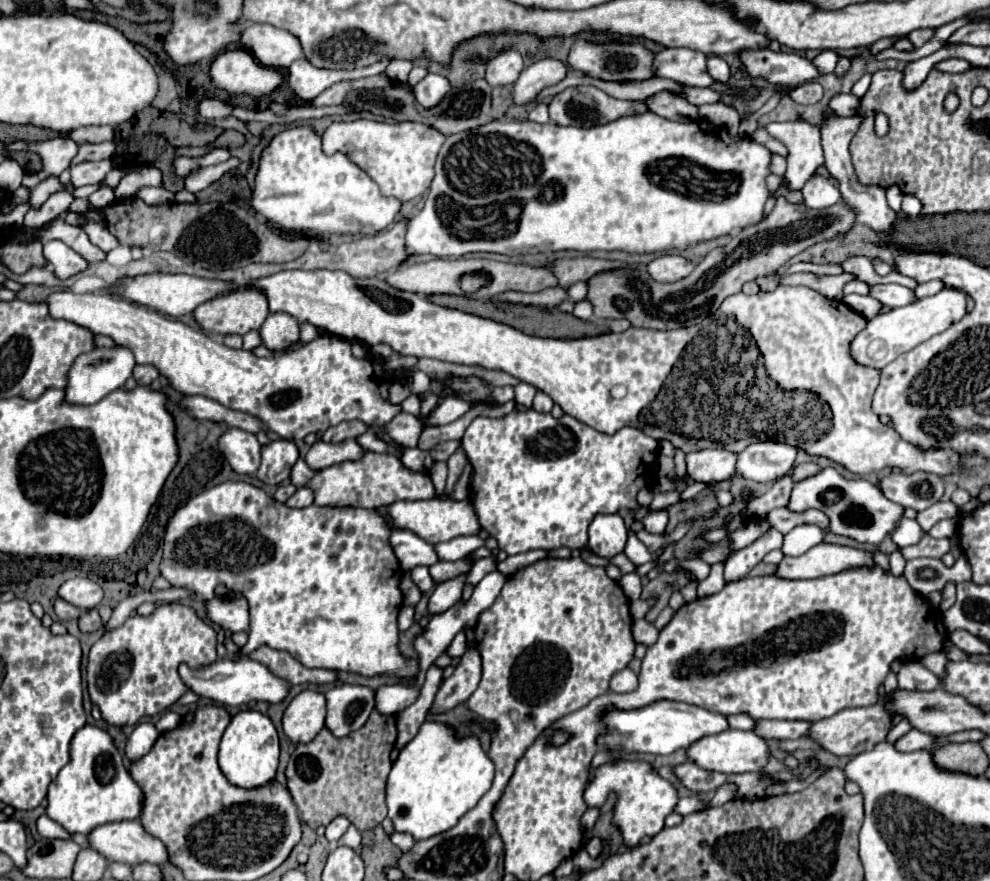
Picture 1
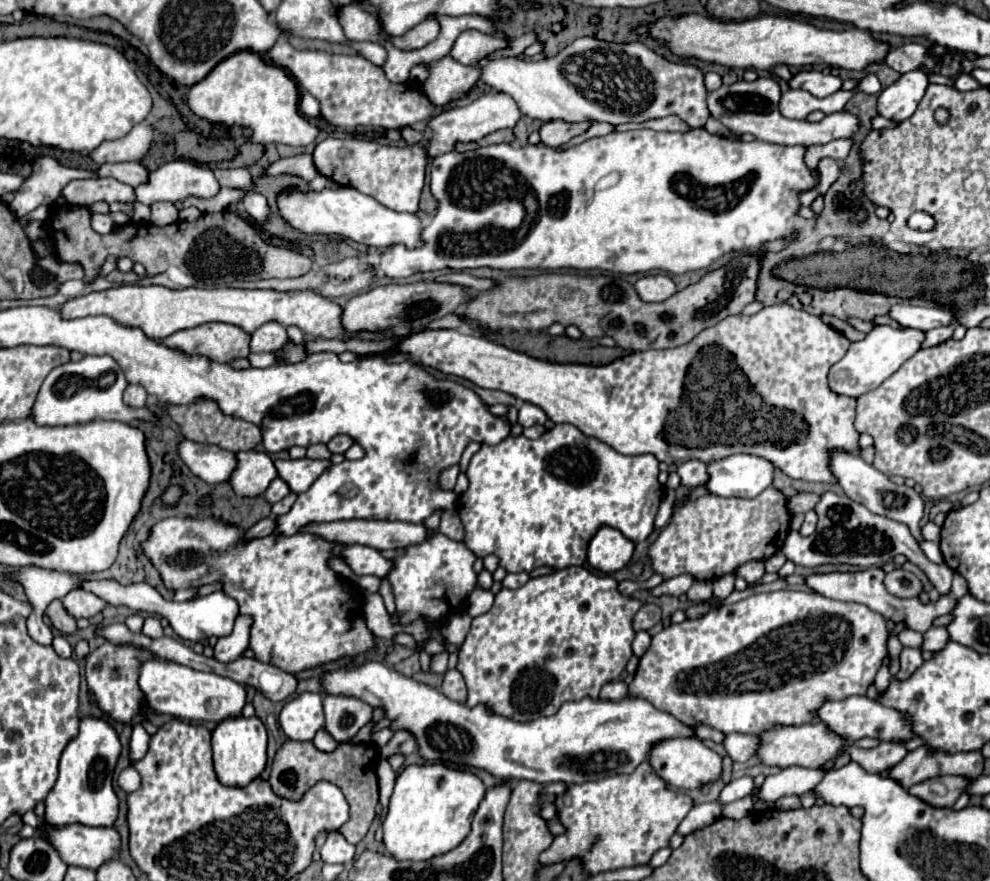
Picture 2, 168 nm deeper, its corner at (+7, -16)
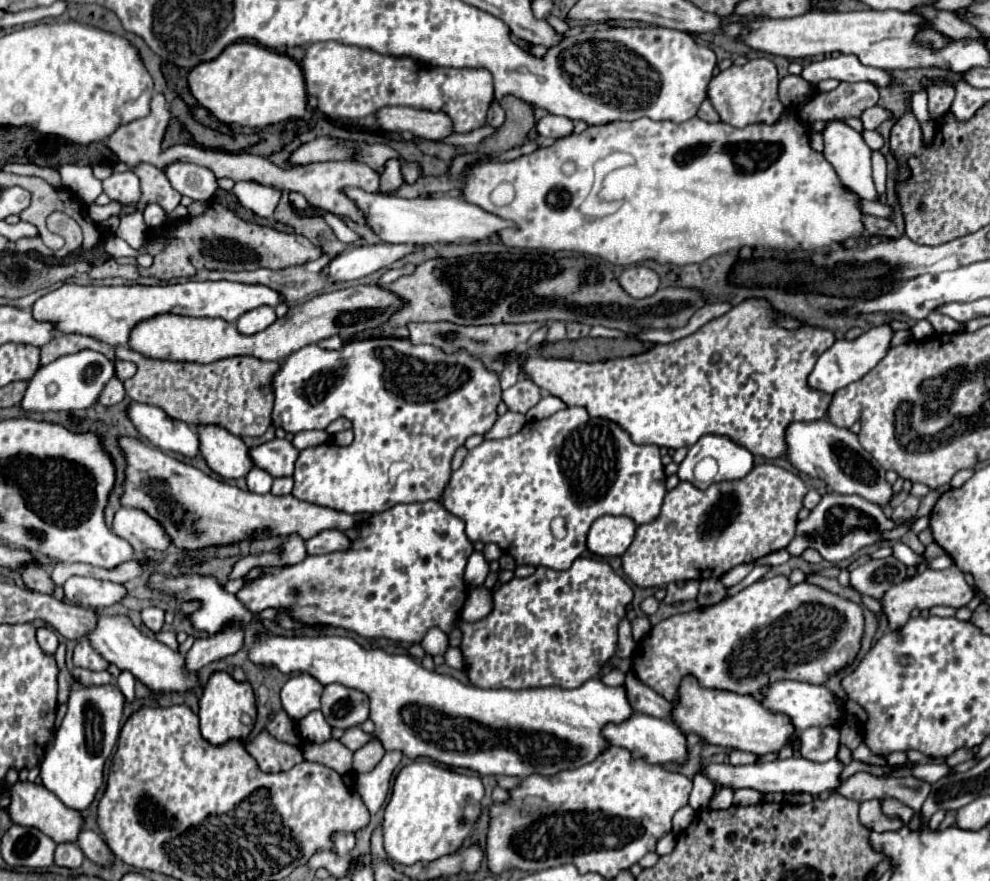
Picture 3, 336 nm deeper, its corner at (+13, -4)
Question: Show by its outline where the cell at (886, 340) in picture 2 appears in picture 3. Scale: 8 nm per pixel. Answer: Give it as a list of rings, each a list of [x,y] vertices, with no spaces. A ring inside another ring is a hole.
[[[881,324],[881,326],[869,328],[855,340],[837,340],[829,350],[825,350],[819,356],[813,372],[809,374],[809,386],[815,390],[823,390],[827,394],[835,394],[837,390],[849,386],[851,382],[861,380],[869,370],[873,370],[885,358],[885,354],[891,348],[893,334],[895,332],[889,324]]]

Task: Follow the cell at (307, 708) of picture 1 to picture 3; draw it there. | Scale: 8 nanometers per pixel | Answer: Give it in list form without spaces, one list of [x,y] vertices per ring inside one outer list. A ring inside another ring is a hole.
[[[297,674],[287,680],[281,690],[281,704],[287,716],[295,722],[305,718],[309,712],[319,710],[323,686],[309,674]]]

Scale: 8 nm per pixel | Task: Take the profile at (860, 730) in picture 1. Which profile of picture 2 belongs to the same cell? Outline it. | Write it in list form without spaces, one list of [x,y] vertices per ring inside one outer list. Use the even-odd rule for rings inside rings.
[[[775,724],[769,730],[763,730],[759,736],[759,748],[757,756],[761,764],[765,766],[777,766],[777,768],[787,768],[787,766],[803,766],[803,768],[819,768],[829,760],[835,760],[837,754],[843,752],[845,740],[837,740],[833,732],[825,732],[821,724],[801,724],[801,726],[785,726],[785,724]]]

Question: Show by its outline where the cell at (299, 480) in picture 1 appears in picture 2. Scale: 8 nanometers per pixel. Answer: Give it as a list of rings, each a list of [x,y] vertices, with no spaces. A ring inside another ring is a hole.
[[[275,478],[271,484],[269,484],[269,488],[265,490],[265,500],[269,502],[269,504],[275,504],[275,502],[279,502],[281,498],[285,498],[289,494],[289,486],[281,480],[281,478]]]

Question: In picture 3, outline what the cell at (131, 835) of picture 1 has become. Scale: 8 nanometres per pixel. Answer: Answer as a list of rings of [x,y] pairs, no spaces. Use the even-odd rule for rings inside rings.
[[[17,782],[11,790],[11,806],[9,806],[9,816],[15,824],[21,826],[31,826],[31,828],[39,828],[43,834],[51,836],[51,840],[55,840],[57,844],[65,844],[71,842],[75,844],[79,838],[79,832],[85,828],[85,818],[81,812],[67,808],[55,794],[51,794],[45,786],[37,786],[31,782]]]

